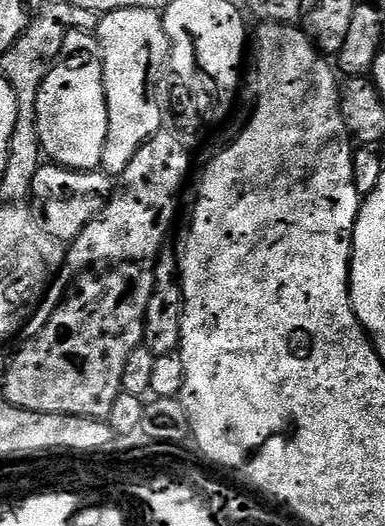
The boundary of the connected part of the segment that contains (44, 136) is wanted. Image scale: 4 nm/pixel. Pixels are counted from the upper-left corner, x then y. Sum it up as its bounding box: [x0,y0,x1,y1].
[36,29,108,171]

